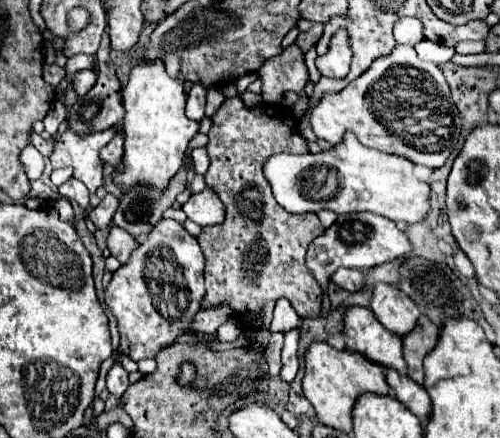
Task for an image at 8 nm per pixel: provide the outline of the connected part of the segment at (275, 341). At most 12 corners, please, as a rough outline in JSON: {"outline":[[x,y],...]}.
{"outline":[[275,332],[265,348],[269,376],[281,372],[283,332]]}

